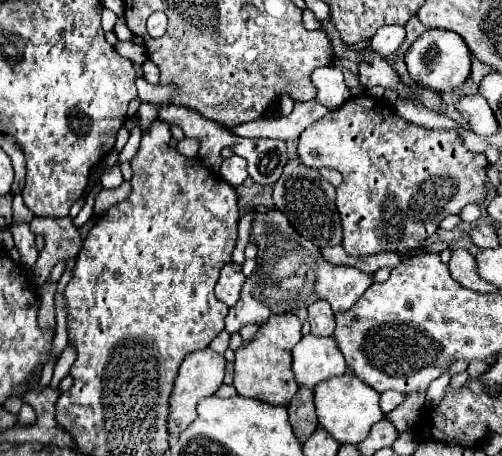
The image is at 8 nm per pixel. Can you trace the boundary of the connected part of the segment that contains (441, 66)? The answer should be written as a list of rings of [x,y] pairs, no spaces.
[[[426,30],[408,50],[406,54],[406,66],[410,72],[410,78],[416,84],[422,84],[438,94],[452,94],[452,96],[460,96],[462,86],[466,84],[466,80],[470,78],[470,70],[472,70],[472,58],[470,58],[470,50],[464,42],[464,38],[460,38],[456,32],[448,32],[448,30]]]

